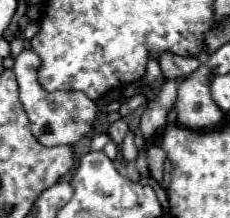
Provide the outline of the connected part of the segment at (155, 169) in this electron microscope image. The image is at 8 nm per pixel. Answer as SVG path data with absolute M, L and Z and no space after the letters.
M150 145L148 151L146 151L146 157L148 157L148 169L150 169L150 175L160 183L162 181L162 175L164 175L164 151L160 151L160 147L156 145Z

